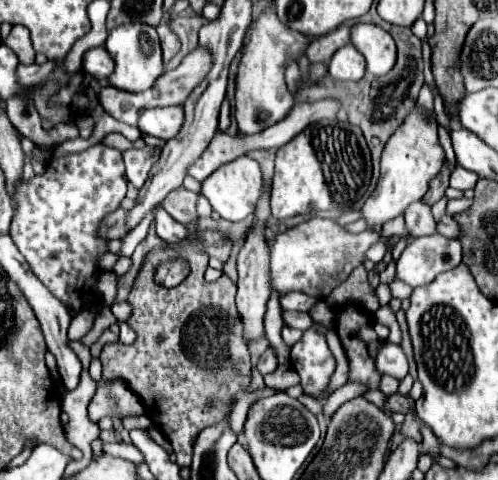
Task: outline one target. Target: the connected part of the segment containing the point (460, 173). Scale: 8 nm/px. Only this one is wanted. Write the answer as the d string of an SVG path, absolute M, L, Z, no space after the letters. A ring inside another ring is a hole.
M457 165L455 169L453 169L453 173L451 173L451 187L453 189L461 189L461 191L465 191L465 189L473 189L477 183L477 173L473 173L473 171L467 171L467 169L463 169L461 165Z

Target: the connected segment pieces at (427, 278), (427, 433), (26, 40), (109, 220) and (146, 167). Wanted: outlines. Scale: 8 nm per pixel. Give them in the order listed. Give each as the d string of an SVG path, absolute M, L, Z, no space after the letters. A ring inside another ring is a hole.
M425 235L407 243L397 261L397 279L409 287L431 283L439 273L461 263L461 243L443 235Z
M425 423L421 425L421 435L421 452L429 454L431 457L437 457L439 455L439 449L437 449L439 439L433 435L432 430Z
M13 25L9 37L3 43L15 51L15 55L19 57L21 63L33 63L35 51L31 45L31 35L23 25Z
M123 209L109 213L99 225L101 239L121 239L125 235L127 235L127 229L125 229L125 211Z
M145 145L141 149L123 151L127 179L139 189L145 183L151 167L157 163L159 157L161 157L161 147L151 147L151 145Z

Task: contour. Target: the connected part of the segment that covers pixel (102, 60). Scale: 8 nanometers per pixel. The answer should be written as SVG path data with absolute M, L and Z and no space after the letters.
M105 47L89 49L83 55L83 69L89 75L93 75L95 79L107 79L113 73L113 67L115 67L115 63L113 63L113 59Z

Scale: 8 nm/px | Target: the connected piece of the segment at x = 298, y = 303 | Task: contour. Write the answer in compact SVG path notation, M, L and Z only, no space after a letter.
M287 293L281 299L281 307L287 309L287 311L309 311L315 301L317 299L313 299L309 295L303 295L303 293Z

